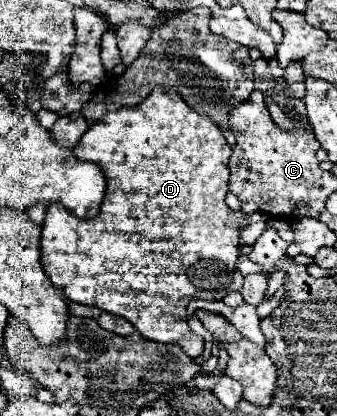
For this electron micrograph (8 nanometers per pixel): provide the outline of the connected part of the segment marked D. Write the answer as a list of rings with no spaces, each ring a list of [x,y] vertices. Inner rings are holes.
[[[160,87],[154,89],[146,101],[142,101],[136,107],[122,107],[118,111],[110,111],[106,113],[102,119],[98,119],[86,133],[84,137],[78,141],[78,145],[74,147],[74,153],[78,159],[82,161],[94,161],[100,163],[100,167],[106,173],[108,179],[108,187],[106,187],[106,197],[100,205],[100,213],[94,219],[78,219],[71,214],[66,208],[59,203],[51,204],[46,212],[44,222],[42,223],[42,239],[40,239],[40,251],[42,251],[42,267],[46,271],[46,275],[50,277],[52,285],[56,289],[60,289],[68,301],[74,303],[82,303],[82,305],[92,305],[98,307],[106,313],[124,317],[126,321],[130,321],[142,337],[158,341],[158,343],[174,343],[180,345],[184,349],[184,353],[188,353],[188,357],[196,359],[202,355],[204,351],[204,339],[200,335],[196,335],[190,327],[188,321],[184,317],[186,307],[192,299],[210,299],[210,301],[220,301],[224,295],[228,295],[230,291],[240,291],[242,289],[242,275],[240,271],[232,271],[236,269],[236,259],[238,259],[238,231],[242,225],[246,223],[256,223],[256,221],[264,221],[266,217],[258,211],[254,213],[248,221],[244,213],[234,213],[228,205],[226,205],[226,193],[228,193],[228,179],[230,179],[230,169],[228,169],[228,159],[232,155],[232,147],[226,143],[220,127],[208,117],[208,115],[200,115],[194,109],[190,109],[184,99],[180,97],[180,93],[164,93]]]

